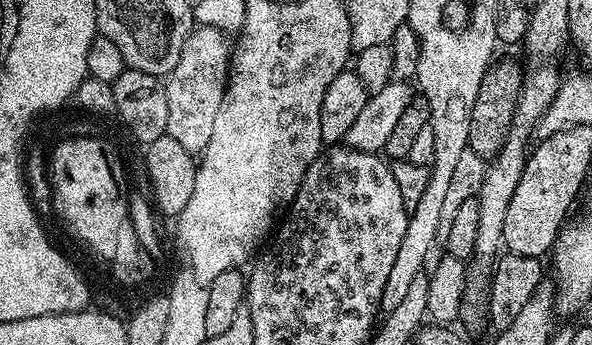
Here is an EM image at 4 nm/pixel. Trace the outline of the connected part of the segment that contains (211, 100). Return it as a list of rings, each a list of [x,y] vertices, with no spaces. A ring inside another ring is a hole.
[[[197,25],[189,34],[186,44],[182,44],[182,54],[178,64],[163,79],[166,92],[166,105],[170,114],[166,119],[169,136],[178,140],[186,152],[193,156],[204,153],[206,144],[210,144],[210,135],[214,132],[214,119],[218,117],[218,108],[222,108],[222,96],[228,86],[228,68],[232,60],[233,43],[221,27]]]

